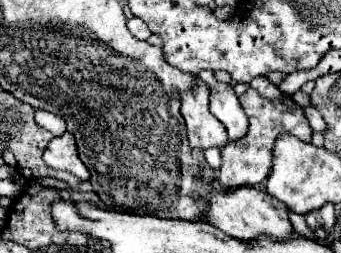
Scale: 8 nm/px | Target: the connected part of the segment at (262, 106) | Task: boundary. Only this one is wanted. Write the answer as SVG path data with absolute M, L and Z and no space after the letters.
M248 89L242 97L240 97L242 109L248 115L250 127L248 133L242 139L236 141L228 141L228 145L222 149L222 167L220 167L220 175L218 175L218 183L224 191L230 189L238 189L238 187L256 187L260 183L266 181L266 177L272 171L272 151L274 151L274 141L284 135L296 135L298 139L310 143L312 141L312 127L308 125L308 119L302 111L302 107L294 105L294 107L286 107L280 101L274 99L266 99L262 95L258 95L258 91Z

